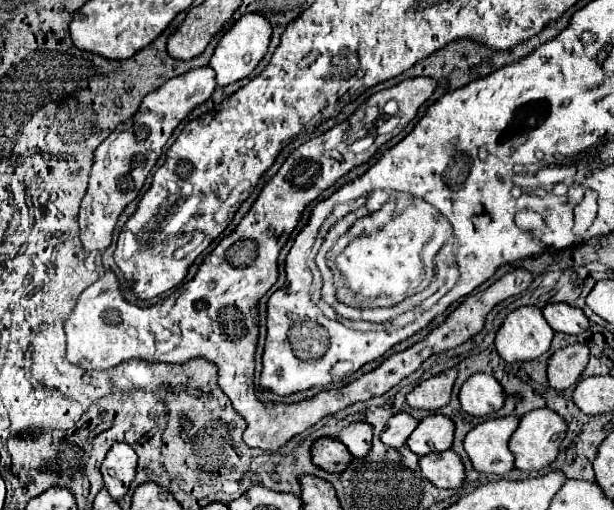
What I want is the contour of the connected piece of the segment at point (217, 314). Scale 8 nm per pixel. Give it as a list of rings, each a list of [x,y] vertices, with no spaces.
[[[411,78],[373,94],[363,106],[382,108],[387,100],[394,99],[399,104],[397,116],[401,118],[401,122],[391,134],[379,136],[379,140],[375,140],[373,146],[363,154],[353,154],[347,150],[351,138],[345,122],[335,124],[325,134],[315,136],[295,148],[277,170],[277,174],[263,186],[259,198],[253,202],[251,210],[243,216],[239,226],[229,236],[225,236],[211,254],[205,256],[197,274],[183,286],[179,300],[165,316],[159,314],[159,308],[137,308],[123,300],[115,274],[107,271],[103,278],[99,278],[79,294],[73,312],[65,320],[67,360],[75,366],[81,366],[83,370],[109,370],[129,358],[169,364],[185,364],[191,358],[205,358],[217,366],[221,390],[229,396],[233,408],[247,422],[247,430],[243,434],[245,444],[251,448],[279,450],[287,440],[291,440],[295,434],[301,434],[323,416],[335,414],[349,404],[389,392],[405,376],[415,372],[431,354],[455,348],[475,336],[483,328],[485,316],[495,304],[503,302],[505,298],[517,296],[531,286],[533,274],[529,270],[513,268],[503,278],[495,280],[489,288],[467,296],[465,302],[461,302],[441,326],[425,336],[425,340],[417,342],[405,352],[391,354],[387,360],[383,360],[381,366],[359,376],[343,388],[325,390],[313,398],[293,404],[263,404],[253,392],[253,360],[259,332],[257,302],[277,280],[277,256],[283,248],[283,242],[297,226],[305,206],[343,174],[367,162],[381,144],[403,130],[417,116],[419,106],[433,94],[433,90],[435,82],[431,78]]]

